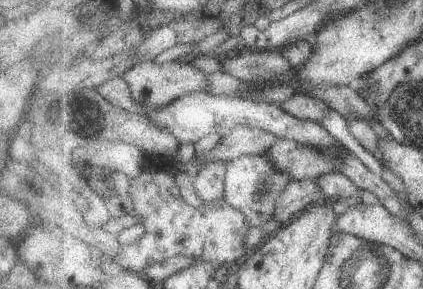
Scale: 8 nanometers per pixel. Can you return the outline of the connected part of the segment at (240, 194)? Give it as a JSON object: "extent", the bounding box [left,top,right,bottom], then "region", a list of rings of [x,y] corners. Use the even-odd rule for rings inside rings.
{"extent":[225,152,292,227],"region":[[[267,152],[260,153],[260,155],[244,155],[228,164],[225,200],[230,205],[234,205],[236,209],[244,211],[250,225],[259,227],[275,217],[276,203],[292,182],[292,177],[280,171],[276,163],[272,163]]]}

